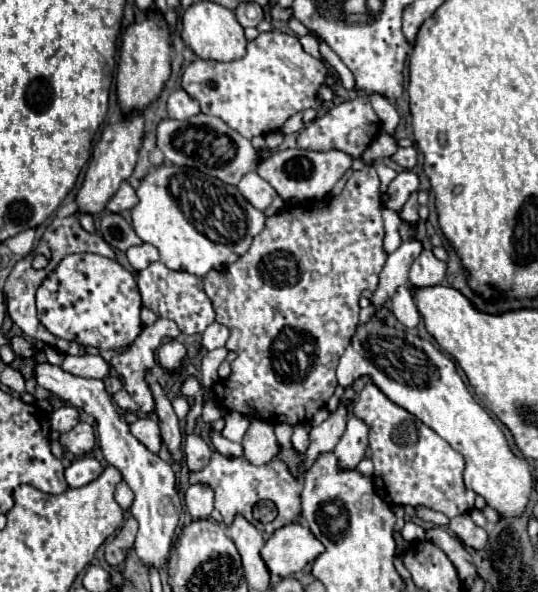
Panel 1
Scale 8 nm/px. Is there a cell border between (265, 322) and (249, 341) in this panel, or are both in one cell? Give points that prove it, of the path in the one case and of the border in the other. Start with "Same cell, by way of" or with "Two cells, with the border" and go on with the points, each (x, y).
Same cell, by way of (245, 327)

